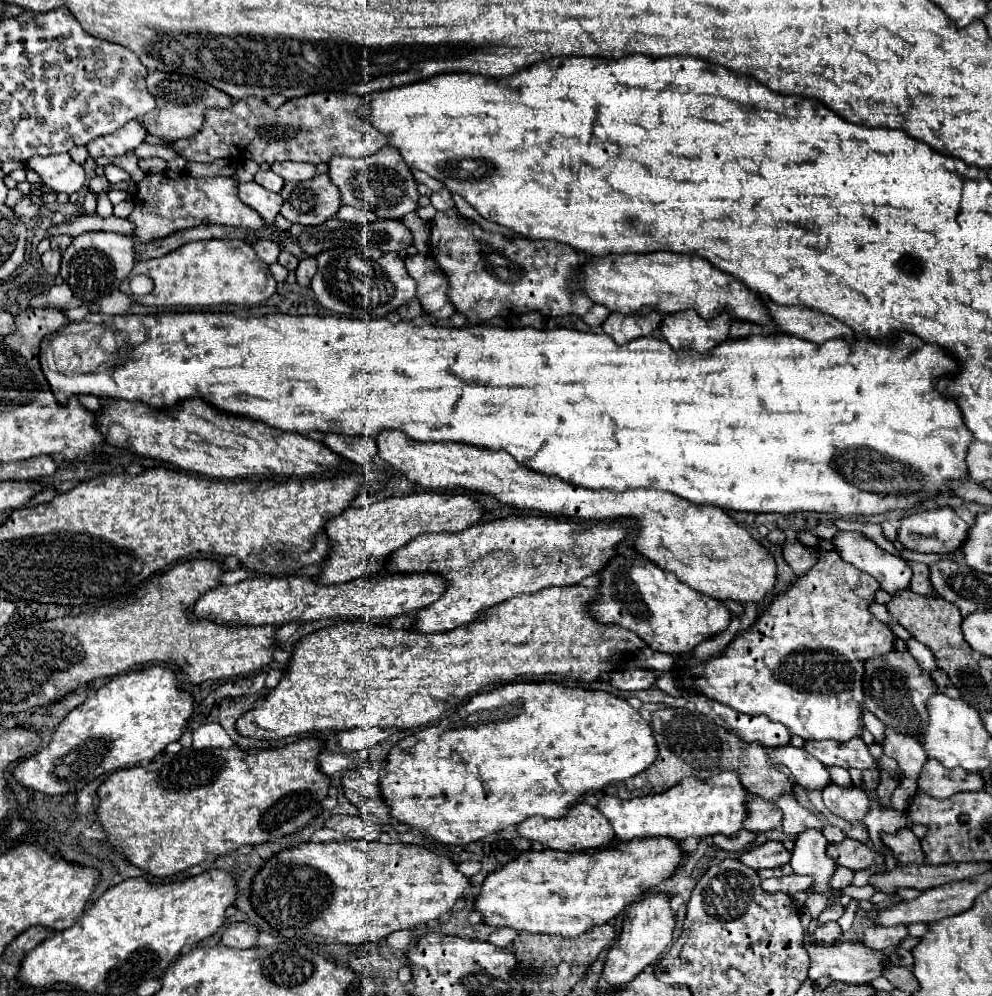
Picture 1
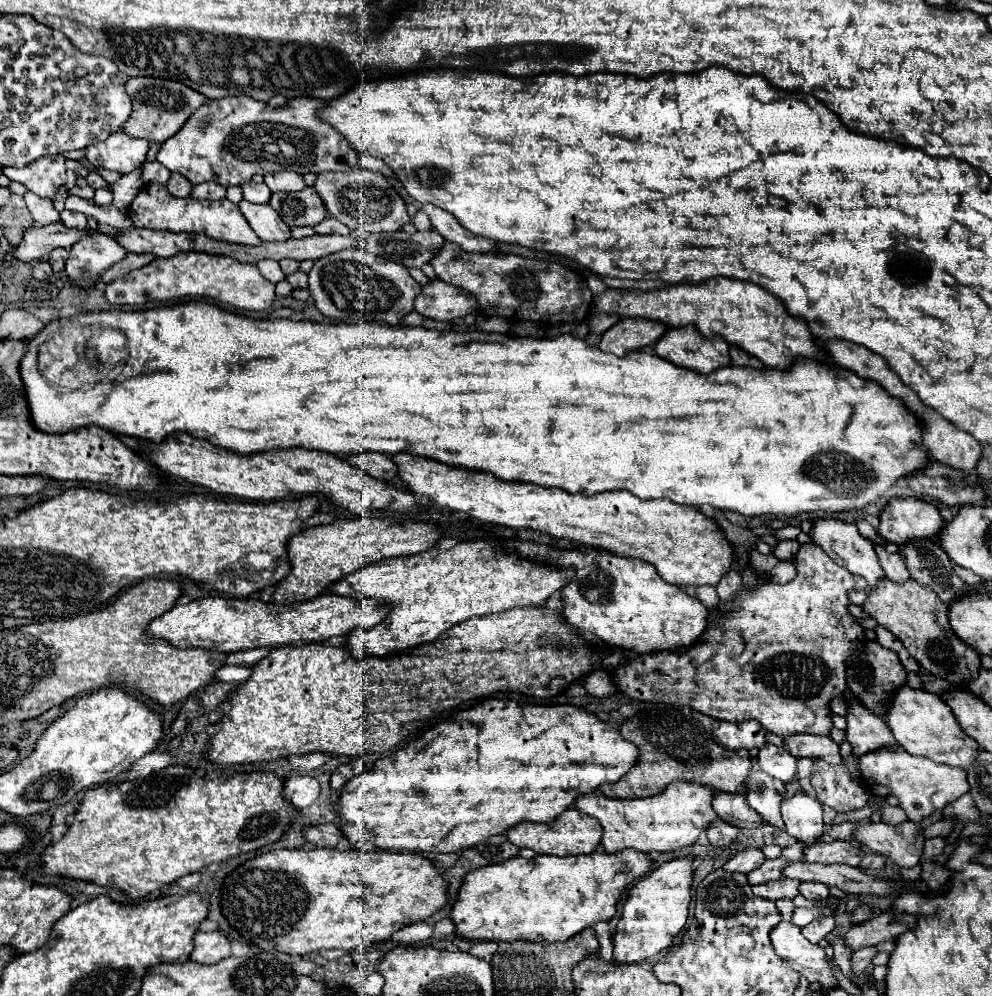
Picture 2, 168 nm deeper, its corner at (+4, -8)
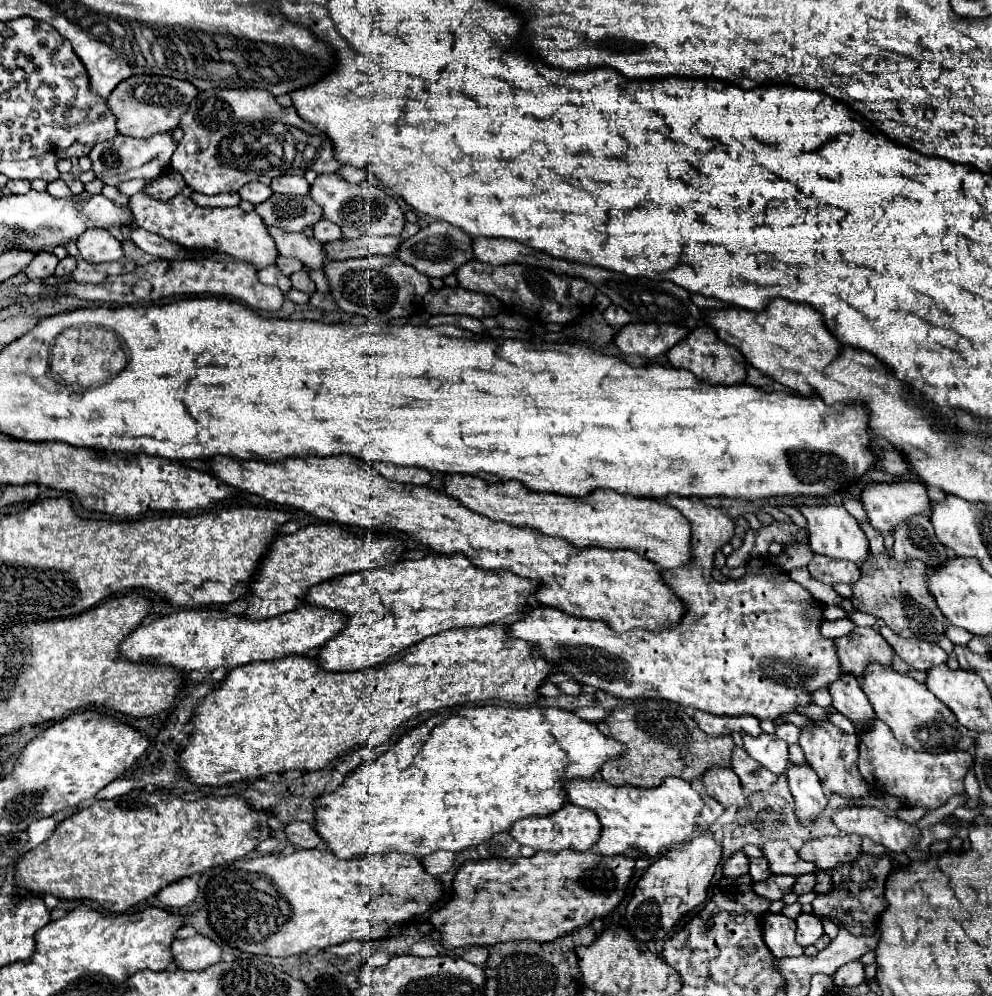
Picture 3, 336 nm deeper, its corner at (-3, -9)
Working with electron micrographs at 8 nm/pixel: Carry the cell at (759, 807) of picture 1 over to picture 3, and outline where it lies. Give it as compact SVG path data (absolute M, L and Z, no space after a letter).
M730 767L708 769L702 777L702 783L704 783L706 795L714 797L724 807L730 807L730 805L746 807L748 805L748 799L740 789L740 779L736 777L736 773L732 773Z

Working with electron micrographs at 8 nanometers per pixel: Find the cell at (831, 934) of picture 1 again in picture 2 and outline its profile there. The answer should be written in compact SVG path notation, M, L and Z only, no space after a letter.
M827 916L827 918L819 918L819 920L811 922L811 924L807 924L805 928L801 928L801 932L803 932L803 936L809 938L813 944L819 944L833 928L835 928L835 920L833 920L831 916Z

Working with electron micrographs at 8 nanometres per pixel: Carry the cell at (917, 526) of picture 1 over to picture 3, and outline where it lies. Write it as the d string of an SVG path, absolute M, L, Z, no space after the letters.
M914 479L868 483L862 489L860 501L868 513L868 521L880 533L892 533L892 529L910 515L930 511L926 487Z

